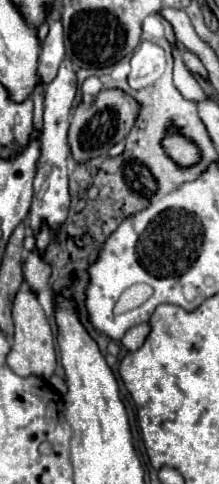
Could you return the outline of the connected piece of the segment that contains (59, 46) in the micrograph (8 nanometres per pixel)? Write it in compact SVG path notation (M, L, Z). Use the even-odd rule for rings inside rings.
M52 21L50 23L50 33L42 45L42 53L38 57L38 75L44 85L48 85L56 73L58 67L64 59L64 39L62 39L62 23Z

